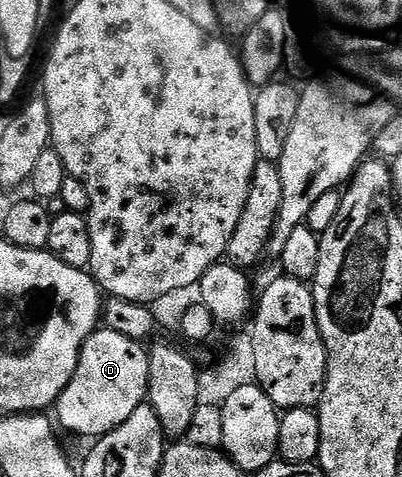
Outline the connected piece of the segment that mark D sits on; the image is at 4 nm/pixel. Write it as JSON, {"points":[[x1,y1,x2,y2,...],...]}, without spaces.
{"points":[[96,328,85,340,85,344,79,353,77,368,69,380,69,384,61,392,56,400,53,410,59,413,58,425,68,430,71,434,80,434,83,438,98,440,103,435,113,432,133,412,137,412,139,406,144,405,149,384,149,350,143,342,133,340,129,336,121,336,121,332,113,332,106,328]]}

